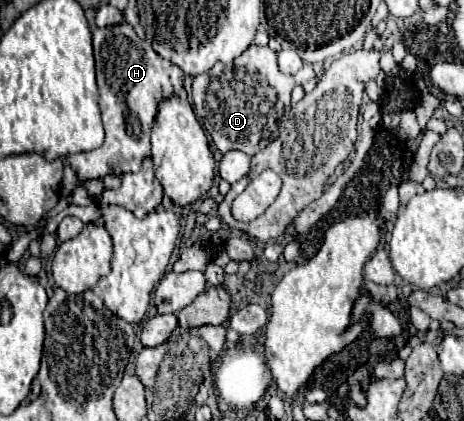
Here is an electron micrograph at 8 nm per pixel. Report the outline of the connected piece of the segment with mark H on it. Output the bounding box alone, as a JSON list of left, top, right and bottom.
[66,23,184,181]

